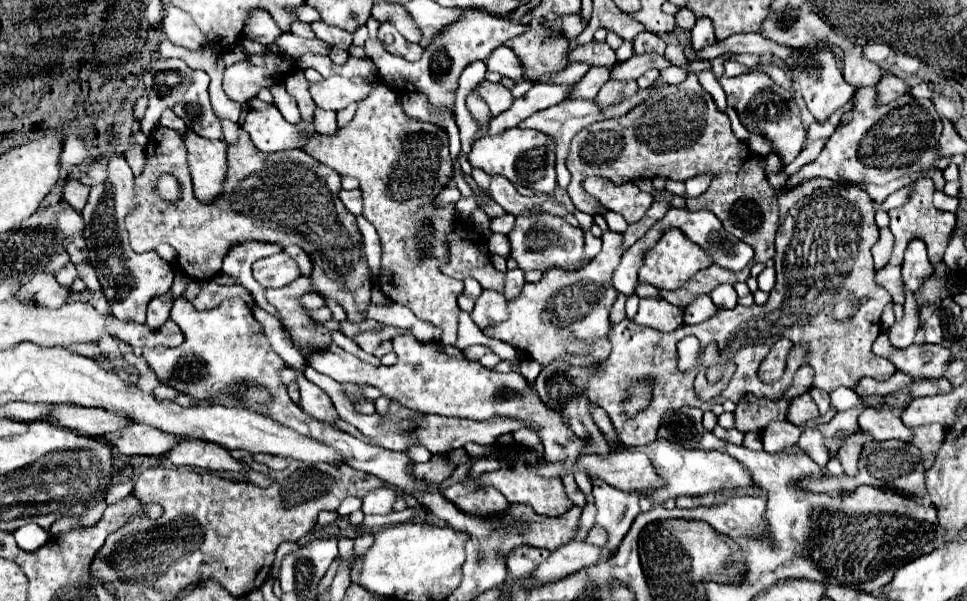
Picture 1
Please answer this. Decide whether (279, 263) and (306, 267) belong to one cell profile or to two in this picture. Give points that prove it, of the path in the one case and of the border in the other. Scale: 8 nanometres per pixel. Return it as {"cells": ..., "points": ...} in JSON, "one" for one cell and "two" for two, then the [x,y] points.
{"cells":"two","points":[[283,251],[286,252],[286,254],[289,254],[296,261],[296,264],[300,269],[301,275]]}

